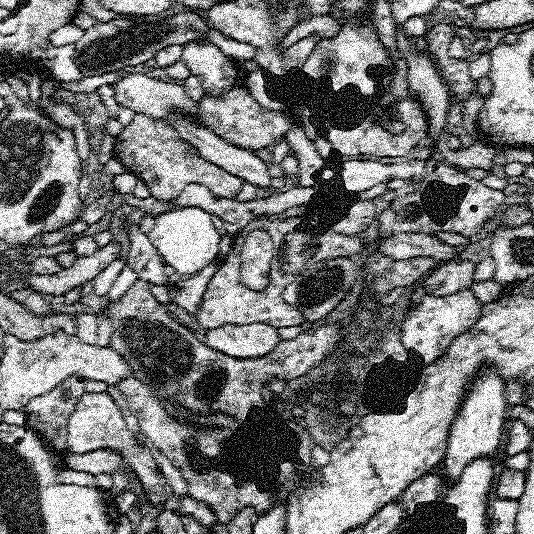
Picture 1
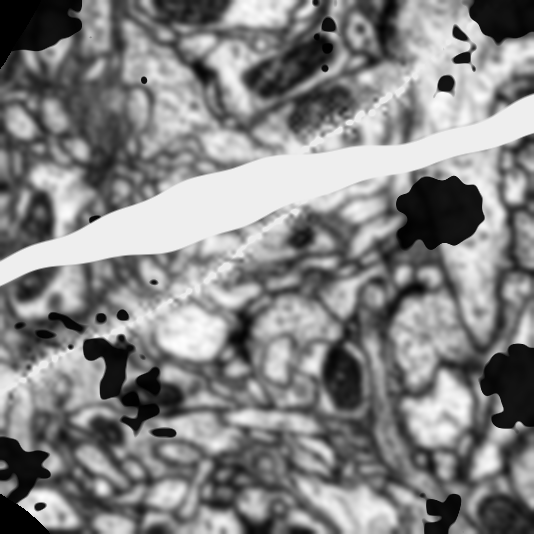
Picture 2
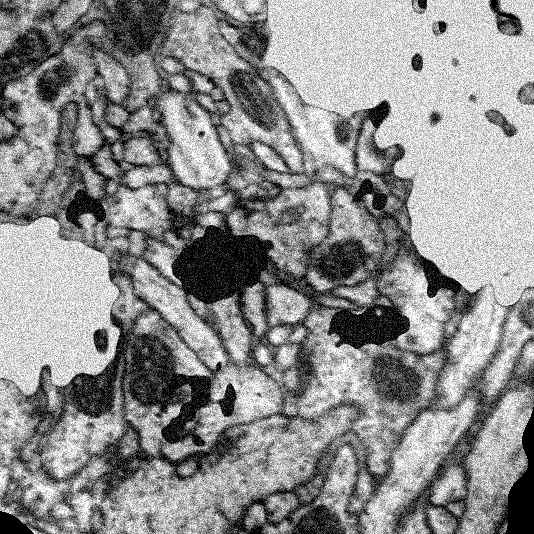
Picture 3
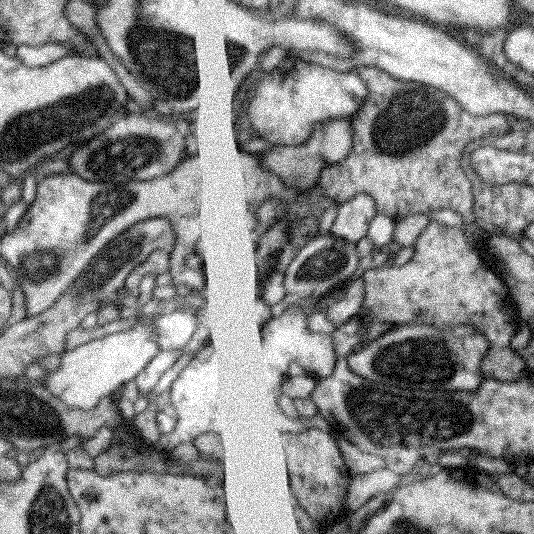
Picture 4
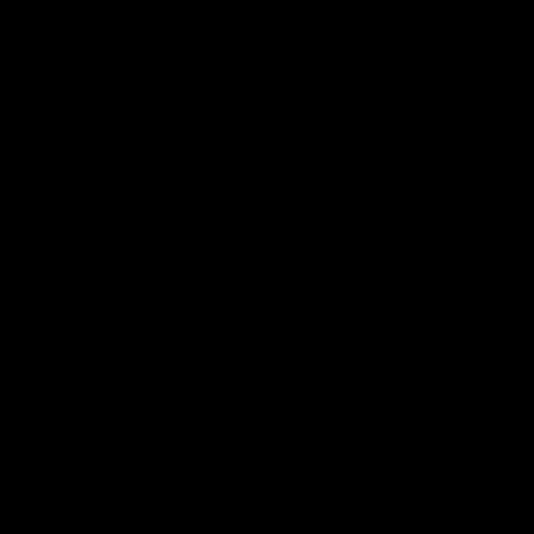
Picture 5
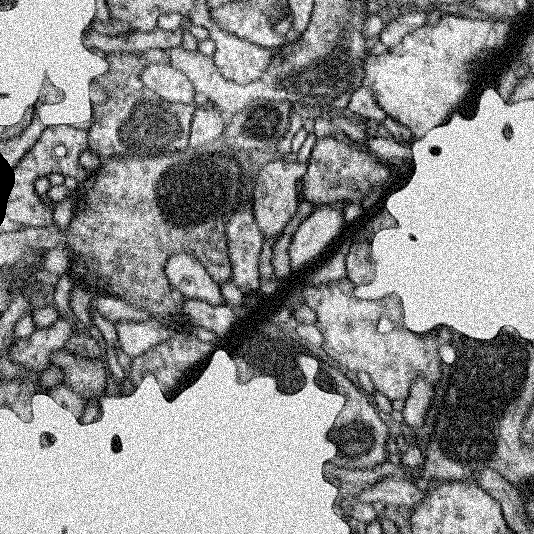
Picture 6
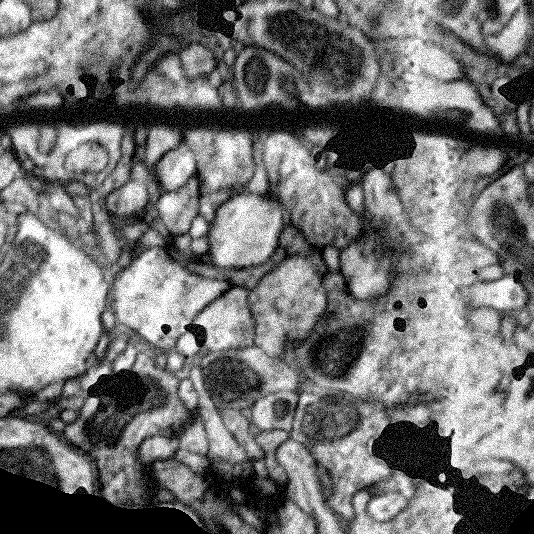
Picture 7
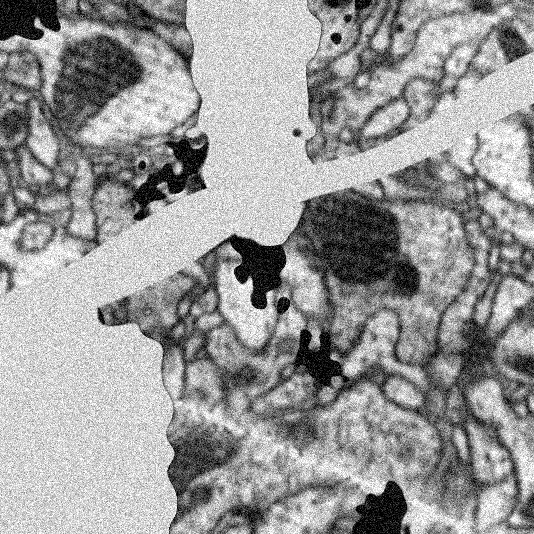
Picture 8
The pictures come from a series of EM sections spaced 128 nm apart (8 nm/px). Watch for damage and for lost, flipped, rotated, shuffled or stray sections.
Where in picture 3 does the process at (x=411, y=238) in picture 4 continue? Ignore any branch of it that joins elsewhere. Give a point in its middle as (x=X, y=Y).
(x=286, y=356)

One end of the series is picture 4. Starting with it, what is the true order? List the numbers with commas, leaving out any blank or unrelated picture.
4, 3, 2, 1, 8, 6, 7

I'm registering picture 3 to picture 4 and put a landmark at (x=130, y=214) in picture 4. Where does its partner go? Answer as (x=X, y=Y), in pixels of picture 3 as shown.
(x=322, y=147)

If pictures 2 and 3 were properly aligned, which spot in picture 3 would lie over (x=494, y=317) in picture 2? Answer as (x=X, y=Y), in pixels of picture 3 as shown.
(x=386, y=414)

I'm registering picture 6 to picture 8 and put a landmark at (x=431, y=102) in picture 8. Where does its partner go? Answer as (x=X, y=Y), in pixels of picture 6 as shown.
(x=123, y=74)

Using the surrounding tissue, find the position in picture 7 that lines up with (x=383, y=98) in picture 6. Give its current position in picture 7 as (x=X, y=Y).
(x=106, y=349)

